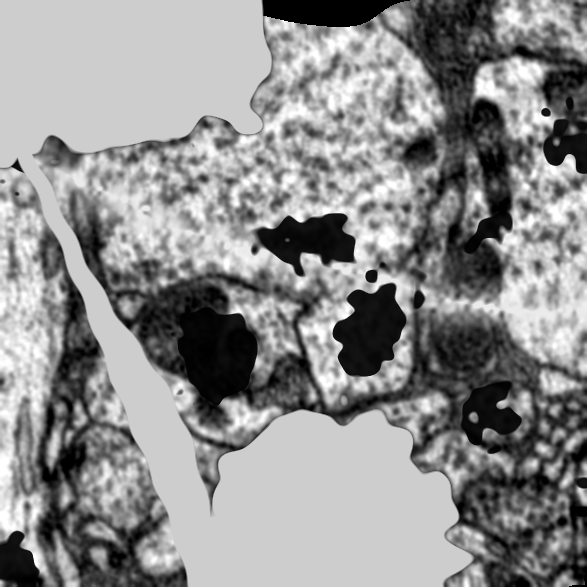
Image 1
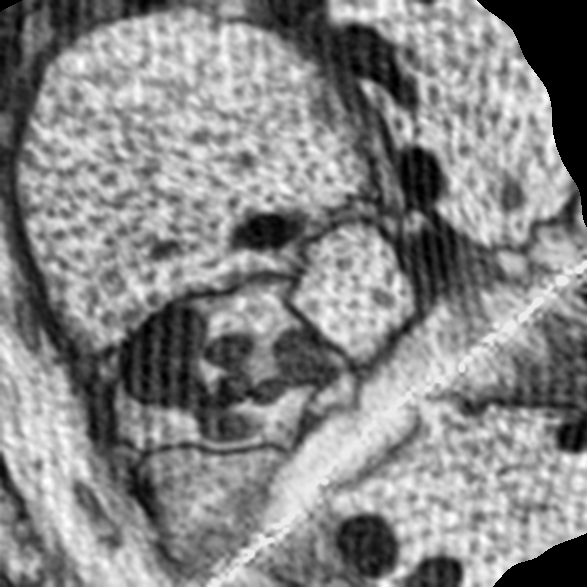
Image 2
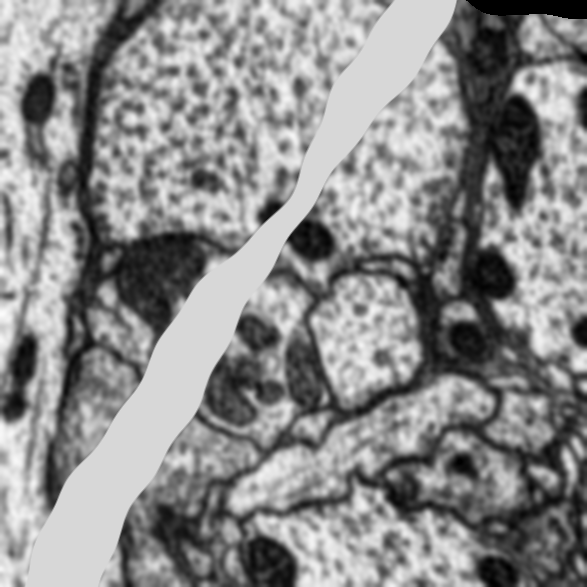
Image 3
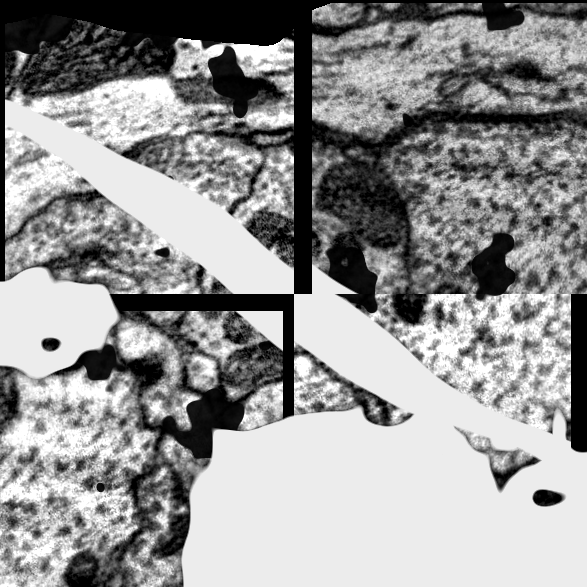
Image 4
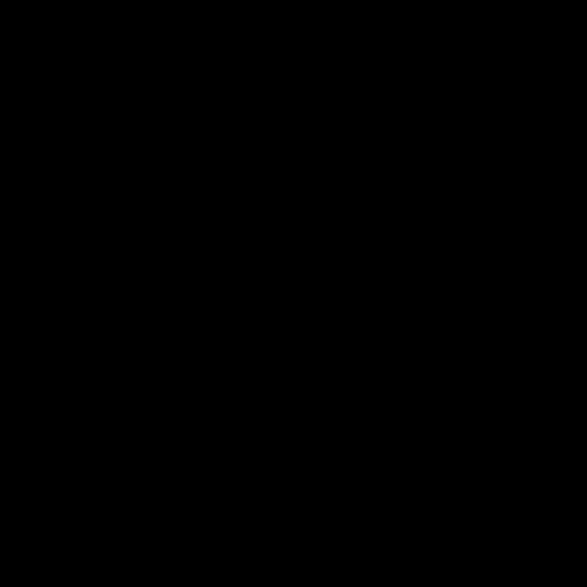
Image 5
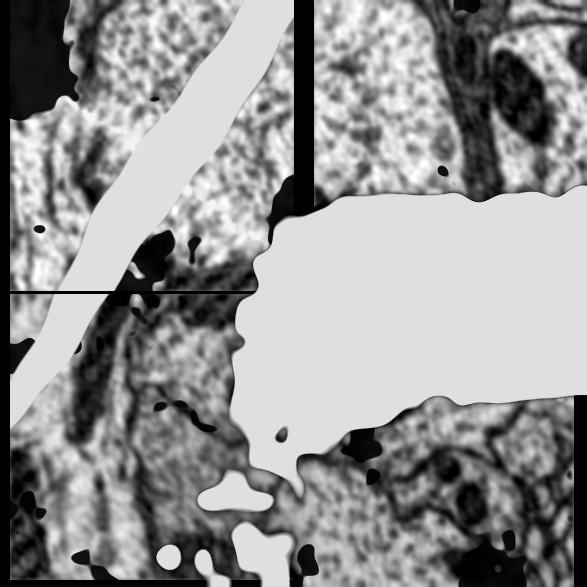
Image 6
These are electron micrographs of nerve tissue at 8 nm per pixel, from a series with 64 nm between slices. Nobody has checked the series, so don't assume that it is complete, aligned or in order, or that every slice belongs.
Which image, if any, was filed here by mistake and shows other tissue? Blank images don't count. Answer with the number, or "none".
none

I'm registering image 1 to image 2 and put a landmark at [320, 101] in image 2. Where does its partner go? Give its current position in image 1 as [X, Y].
[421, 148]

